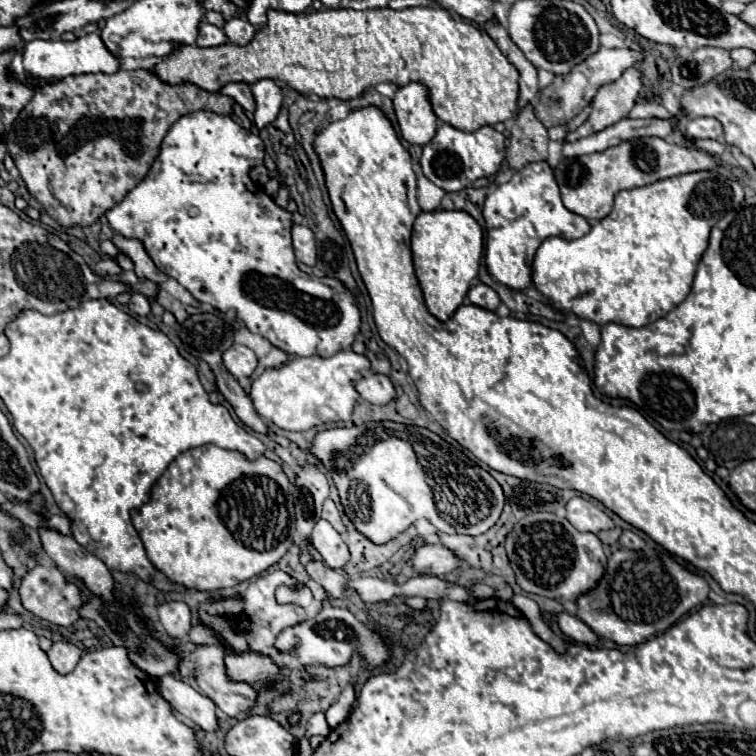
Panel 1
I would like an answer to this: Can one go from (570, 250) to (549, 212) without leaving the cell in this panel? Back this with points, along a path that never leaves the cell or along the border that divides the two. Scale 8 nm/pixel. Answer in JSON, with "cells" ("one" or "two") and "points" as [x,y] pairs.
{"cells":"two","points":[[538,249],[541,243],[549,237],[561,237],[561,239],[572,241],[573,239],[583,237],[583,235],[586,235],[591,230]]}

